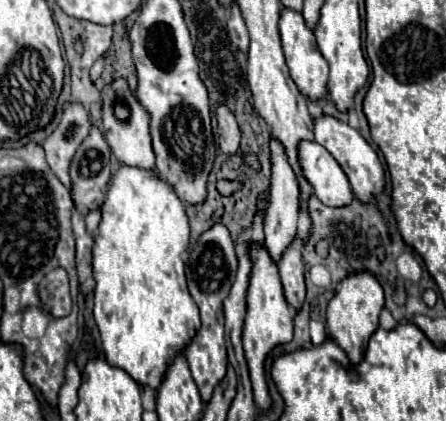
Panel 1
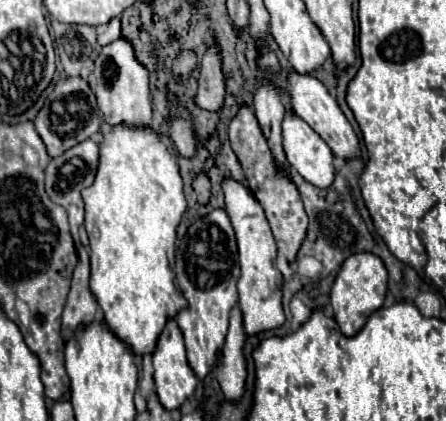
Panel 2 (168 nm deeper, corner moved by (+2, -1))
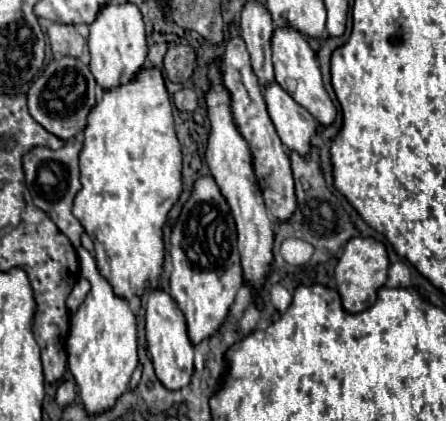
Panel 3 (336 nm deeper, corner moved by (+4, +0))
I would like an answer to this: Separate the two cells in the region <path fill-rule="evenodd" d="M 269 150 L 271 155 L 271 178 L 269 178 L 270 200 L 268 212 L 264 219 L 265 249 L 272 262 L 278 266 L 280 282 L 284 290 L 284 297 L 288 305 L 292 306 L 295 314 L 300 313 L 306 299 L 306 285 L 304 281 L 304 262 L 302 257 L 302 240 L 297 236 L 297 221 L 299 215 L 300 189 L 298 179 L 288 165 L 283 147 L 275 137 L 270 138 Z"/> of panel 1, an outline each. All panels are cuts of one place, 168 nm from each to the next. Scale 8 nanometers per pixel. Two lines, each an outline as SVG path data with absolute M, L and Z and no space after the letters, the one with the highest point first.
M275 137L270 138L269 150L271 155L271 178L269 178L270 200L268 212L264 219L265 249L268 251L272 262L278 266L281 255L284 255L293 239L297 236L297 221L299 215L300 189L298 179L288 165L283 147Z
M296 236L288 251L281 255L278 262L278 274L280 274L284 297L288 305L295 310L295 314L300 313L306 299L305 266L302 262L303 246L302 240Z

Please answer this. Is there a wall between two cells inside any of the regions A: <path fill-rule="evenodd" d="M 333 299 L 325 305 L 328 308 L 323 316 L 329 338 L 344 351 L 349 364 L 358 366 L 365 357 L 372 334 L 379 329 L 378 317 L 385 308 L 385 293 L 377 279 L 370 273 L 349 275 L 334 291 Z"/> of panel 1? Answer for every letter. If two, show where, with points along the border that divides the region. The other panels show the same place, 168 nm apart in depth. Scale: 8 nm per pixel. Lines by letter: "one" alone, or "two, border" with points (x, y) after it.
A: one

